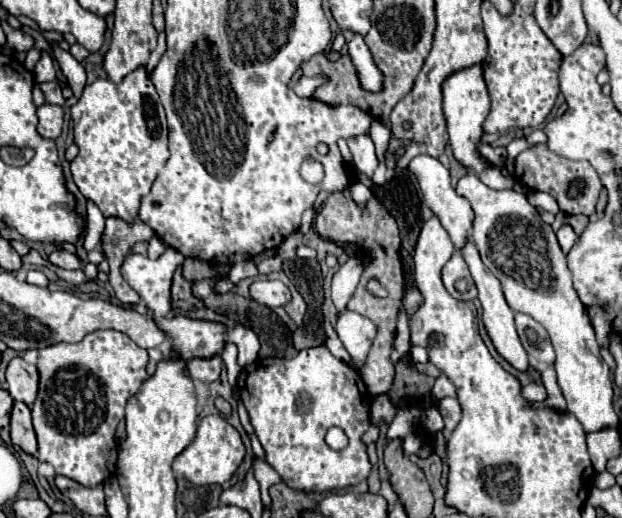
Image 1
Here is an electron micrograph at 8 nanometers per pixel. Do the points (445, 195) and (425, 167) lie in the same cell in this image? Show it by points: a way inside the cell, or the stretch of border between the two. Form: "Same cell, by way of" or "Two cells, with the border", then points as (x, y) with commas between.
Same cell, by way of (442, 194)

